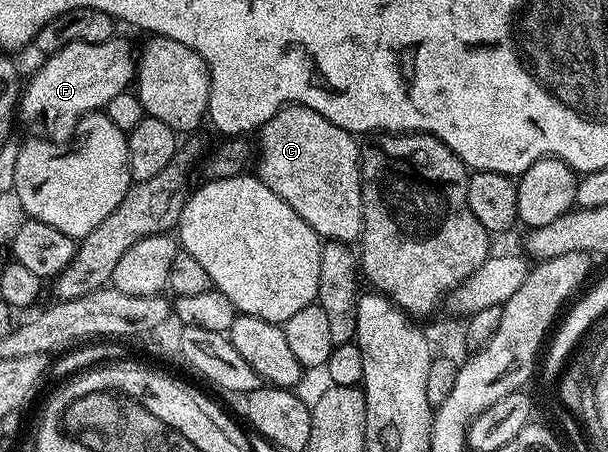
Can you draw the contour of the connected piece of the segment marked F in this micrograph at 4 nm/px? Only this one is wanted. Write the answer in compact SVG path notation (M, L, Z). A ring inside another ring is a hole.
M113 36L102 44L70 44L58 52L47 55L44 63L36 70L32 79L27 79L18 103L18 118L33 134L36 140L43 140L53 144L67 143L76 133L76 125L88 114L103 111L114 100L114 96L125 93L133 85L136 76L134 61L134 46L120 36Z

